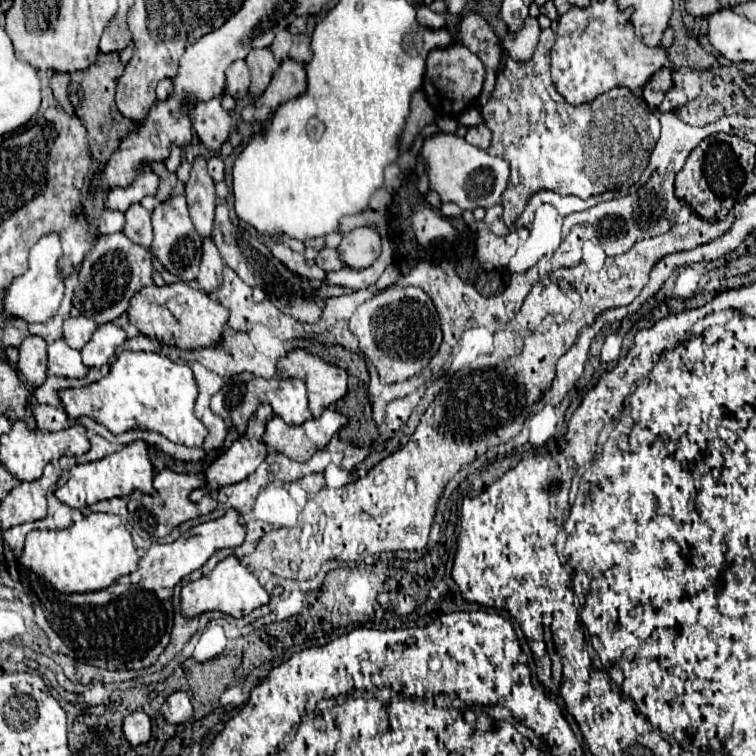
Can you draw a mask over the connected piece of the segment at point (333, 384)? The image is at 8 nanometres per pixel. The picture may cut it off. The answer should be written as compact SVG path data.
M294 349L286 357L278 359L276 373L282 379L298 377L306 383L310 411L314 417L322 415L324 409L342 399L348 391L348 373L344 369L312 357L304 349Z

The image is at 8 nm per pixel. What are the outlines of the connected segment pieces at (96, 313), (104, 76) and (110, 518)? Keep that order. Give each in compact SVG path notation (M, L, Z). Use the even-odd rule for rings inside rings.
M124 233L100 235L90 255L80 269L80 283L74 305L82 315L90 315L96 323L108 323L128 311L130 299L146 285L152 283L152 255L148 249L138 247Z
M100 55L100 59L96 59L96 63L90 65L86 71L78 71L74 75L54 73L50 79L52 93L58 99L60 107L66 113L76 115L86 127L90 153L102 165L110 161L110 155L116 151L118 141L124 139L126 133L136 131L136 123L122 117L120 111L114 107L114 93L116 93L118 77L122 77L122 73L124 73L124 65L118 61L118 55Z
M90 513L82 521L54 531L33 530L26 537L20 563L54 585L64 595L90 593L110 587L122 575L130 575L138 567L132 535L118 515Z

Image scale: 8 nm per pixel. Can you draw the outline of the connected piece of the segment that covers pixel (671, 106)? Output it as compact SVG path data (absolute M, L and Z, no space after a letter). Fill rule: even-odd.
M672 87L672 89L664 95L664 101L662 101L662 105L660 105L658 109L660 109L660 111L674 111L674 109L686 105L686 101L688 101L688 99L686 99L684 91Z

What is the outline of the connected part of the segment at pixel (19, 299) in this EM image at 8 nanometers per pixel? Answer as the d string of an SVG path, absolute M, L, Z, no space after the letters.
M46 235L34 247L44 247L44 253L30 253L30 267L22 277L16 277L6 289L2 297L2 311L10 319L22 319L26 323L46 323L58 313L64 295L64 281L58 277L58 259L62 255L62 247L58 235Z

